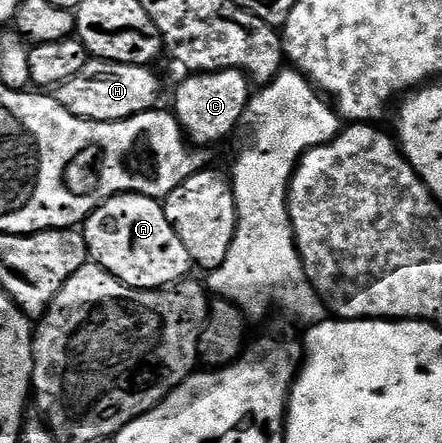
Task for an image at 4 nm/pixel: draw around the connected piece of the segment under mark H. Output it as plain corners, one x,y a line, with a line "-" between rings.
89,58
88,64
82,69
82,73
74,73
70,81
60,84
55,88
54,98
74,117
82,117
86,121
122,121
134,117
138,113
157,110
160,99
160,79
152,72
151,66
126,65
118,61
106,61
105,59

